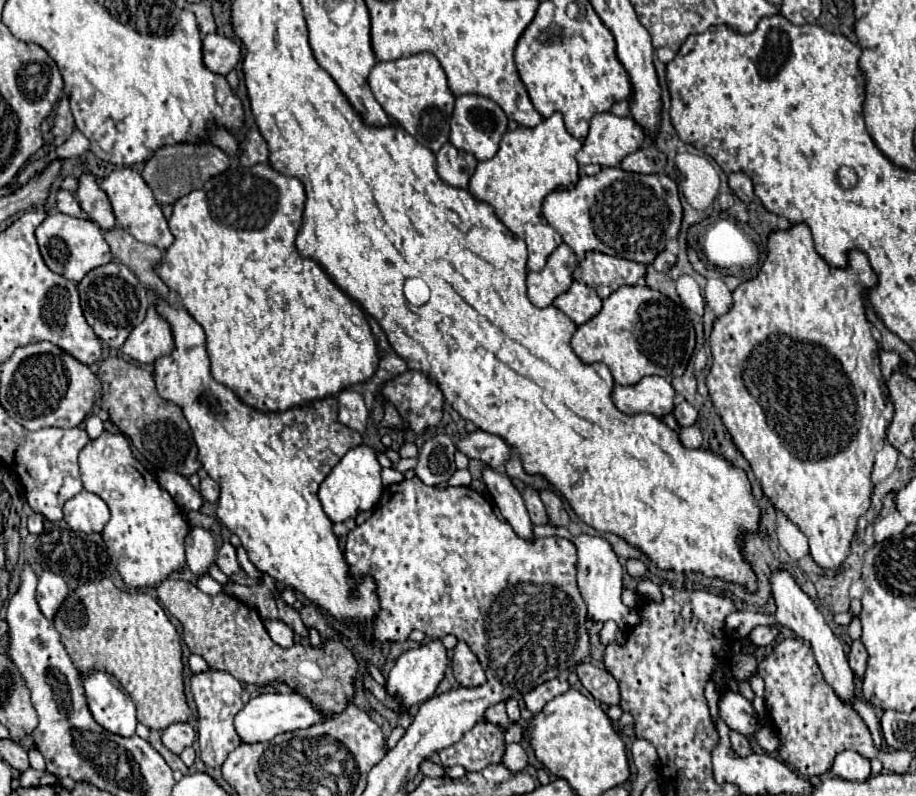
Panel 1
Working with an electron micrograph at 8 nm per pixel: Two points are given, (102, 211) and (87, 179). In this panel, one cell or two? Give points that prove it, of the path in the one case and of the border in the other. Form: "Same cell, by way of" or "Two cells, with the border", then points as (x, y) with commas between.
Same cell, by way of (97, 194)

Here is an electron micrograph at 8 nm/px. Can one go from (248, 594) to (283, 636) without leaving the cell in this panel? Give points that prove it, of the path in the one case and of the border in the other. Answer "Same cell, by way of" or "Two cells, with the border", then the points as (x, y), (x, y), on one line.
Two cells, with the border (263, 619), (280, 619), (282, 620), (282, 622), (285, 622), (288, 626), (290, 626), (290, 628), (292, 628), (292, 630), (295, 633)

